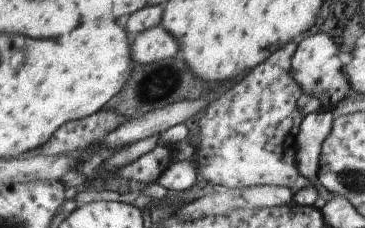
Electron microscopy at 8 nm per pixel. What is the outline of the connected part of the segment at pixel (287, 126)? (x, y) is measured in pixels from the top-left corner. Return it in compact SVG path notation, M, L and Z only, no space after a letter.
M296 41L290 44L286 42L284 48L280 46L260 66L250 70L244 80L230 83L226 88L219 88L218 96L206 106L206 112L198 120L199 141L193 150L191 160L208 184L238 189L262 185L286 188L296 186L294 180L299 174L294 158L294 138L303 116L296 108L296 100L301 95L300 88L296 86L296 82L292 82L290 74L290 58L294 50Z

